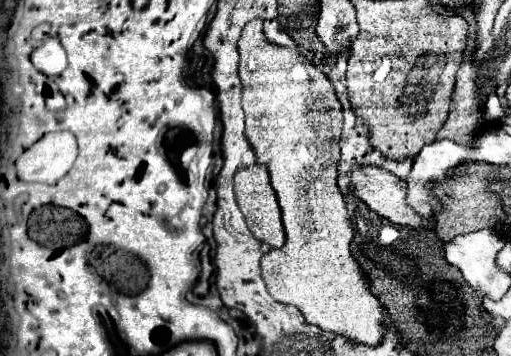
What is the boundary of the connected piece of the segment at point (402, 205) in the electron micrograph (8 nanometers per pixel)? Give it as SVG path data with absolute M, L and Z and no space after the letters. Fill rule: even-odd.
M356 166L352 172L350 172L350 186L352 186L352 192L364 200L368 204L370 210L374 210L376 214L380 214L382 218L390 220L392 224L400 224L400 226L408 226L408 228L426 228L426 230L432 230L434 228L434 220L426 220L422 216L418 216L406 202L406 182L400 180L398 176L382 170L382 168L376 168L376 166Z

